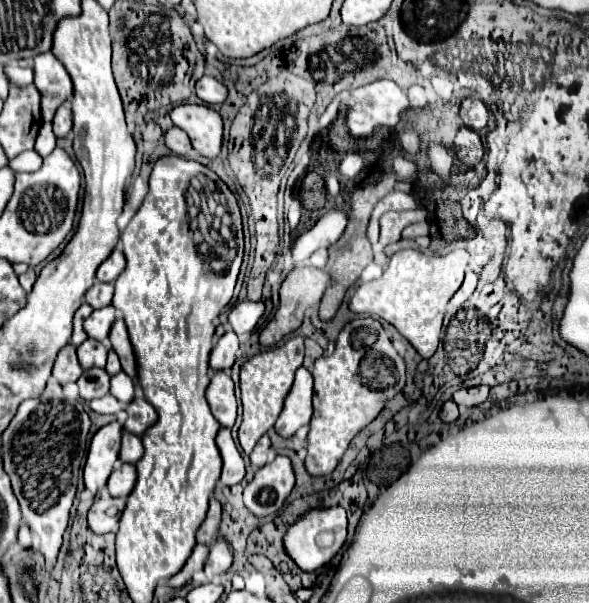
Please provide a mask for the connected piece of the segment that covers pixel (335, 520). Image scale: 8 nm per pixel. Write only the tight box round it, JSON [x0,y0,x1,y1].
[284,507,346,571]

